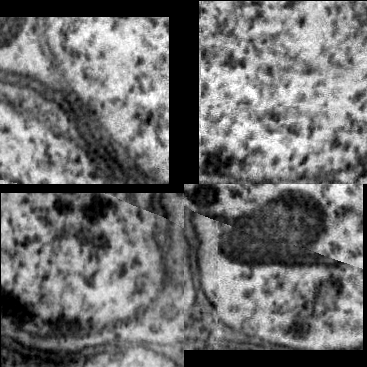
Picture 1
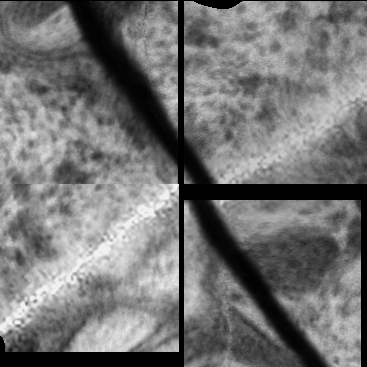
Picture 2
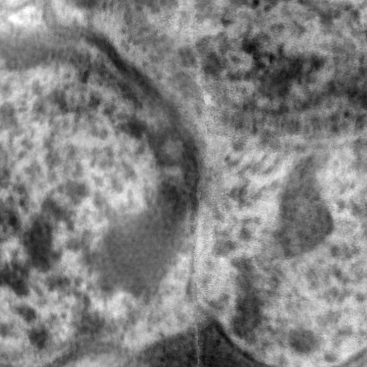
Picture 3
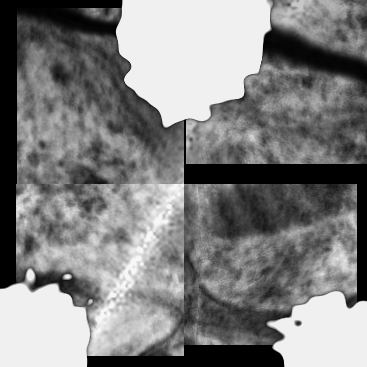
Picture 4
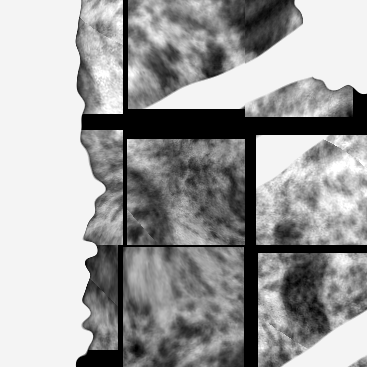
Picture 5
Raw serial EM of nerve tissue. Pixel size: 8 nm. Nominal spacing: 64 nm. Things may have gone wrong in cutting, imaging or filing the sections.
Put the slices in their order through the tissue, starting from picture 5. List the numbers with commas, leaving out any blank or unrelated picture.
5, 3, 2, 4, 1

